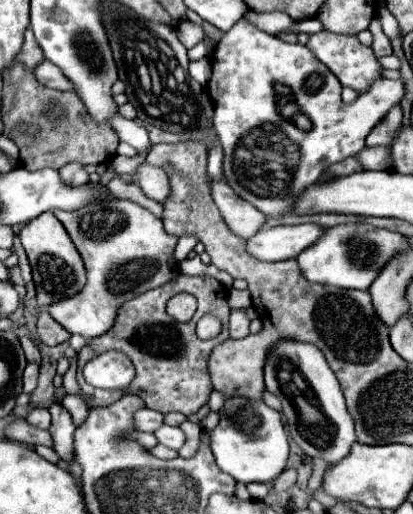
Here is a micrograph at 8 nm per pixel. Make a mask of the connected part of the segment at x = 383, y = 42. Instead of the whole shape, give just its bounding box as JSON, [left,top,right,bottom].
[368,18,393,56]

